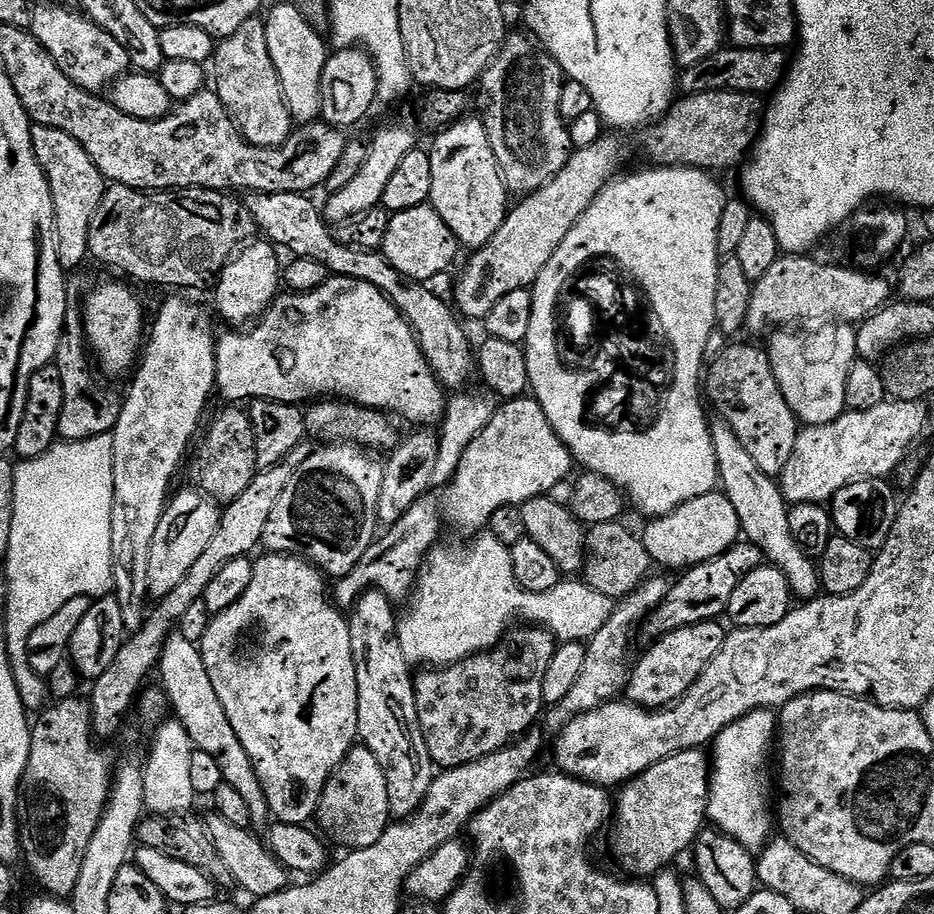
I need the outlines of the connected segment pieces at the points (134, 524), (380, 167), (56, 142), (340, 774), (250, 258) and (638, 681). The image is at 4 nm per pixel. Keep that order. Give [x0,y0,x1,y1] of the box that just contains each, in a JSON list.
[[110,295,218,634],[322,124,417,226],[32,124,106,270],[314,746,390,850],[214,238,282,326],[626,620,726,708]]

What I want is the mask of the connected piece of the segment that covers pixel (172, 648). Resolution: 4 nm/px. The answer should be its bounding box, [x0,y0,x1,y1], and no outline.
[159,634,270,826]

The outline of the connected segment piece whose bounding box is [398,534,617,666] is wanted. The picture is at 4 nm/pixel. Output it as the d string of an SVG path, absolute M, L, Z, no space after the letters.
M480 534L473 540L476 541L466 545L465 548L437 546L428 553L428 559L420 569L415 589L410 596L412 609L405 616L403 613L398 620L402 654L407 658L409 665L457 664L466 658L478 655L479 652L495 648L517 622L524 626L544 628L560 642L569 640L587 642L594 634L598 634L598 630L602 630L602 626L606 626L606 620L610 618L610 614L617 606L617 601L606 594L598 594L598 590L594 590L580 578L561 579L559 584L545 592L526 590L514 578L511 548L498 542L498 538L494 538L491 534Z

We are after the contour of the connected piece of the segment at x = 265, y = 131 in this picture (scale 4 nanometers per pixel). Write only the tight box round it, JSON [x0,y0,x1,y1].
[210,20,294,148]

